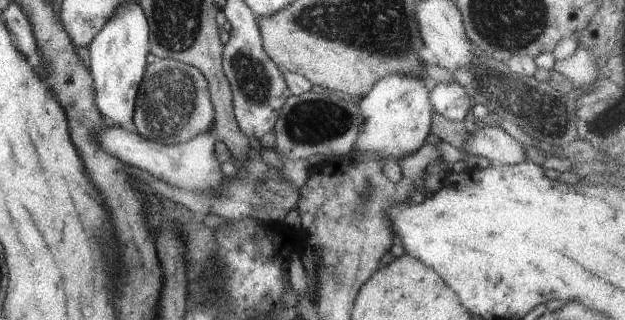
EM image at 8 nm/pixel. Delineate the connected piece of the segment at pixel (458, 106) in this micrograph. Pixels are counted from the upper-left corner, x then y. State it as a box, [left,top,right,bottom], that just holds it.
[429,82,472,121]

